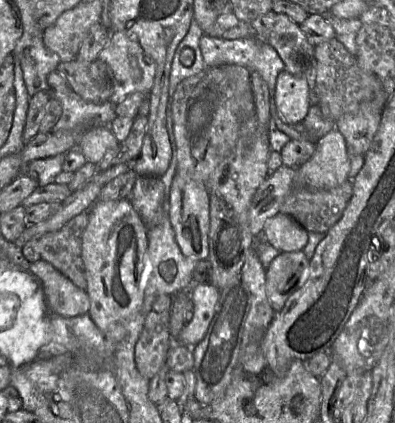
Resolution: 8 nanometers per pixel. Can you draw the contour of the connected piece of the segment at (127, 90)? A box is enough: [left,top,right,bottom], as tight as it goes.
[97,32,155,106]

